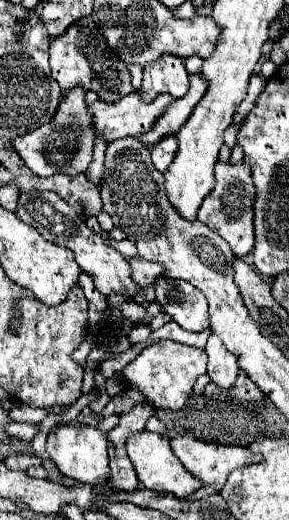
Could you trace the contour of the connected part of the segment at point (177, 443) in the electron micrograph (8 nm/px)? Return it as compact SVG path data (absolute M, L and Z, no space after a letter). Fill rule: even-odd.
M183 435L183 437L175 437L171 439L171 449L173 453L179 457L179 461L183 463L183 467L195 475L197 479L203 481L203 487L209 489L209 493L219 493L229 477L229 473L237 467L245 467L249 463L259 463L263 457L253 453L247 447L239 447L239 445L217 445L217 443L205 443L199 441L191 435Z

